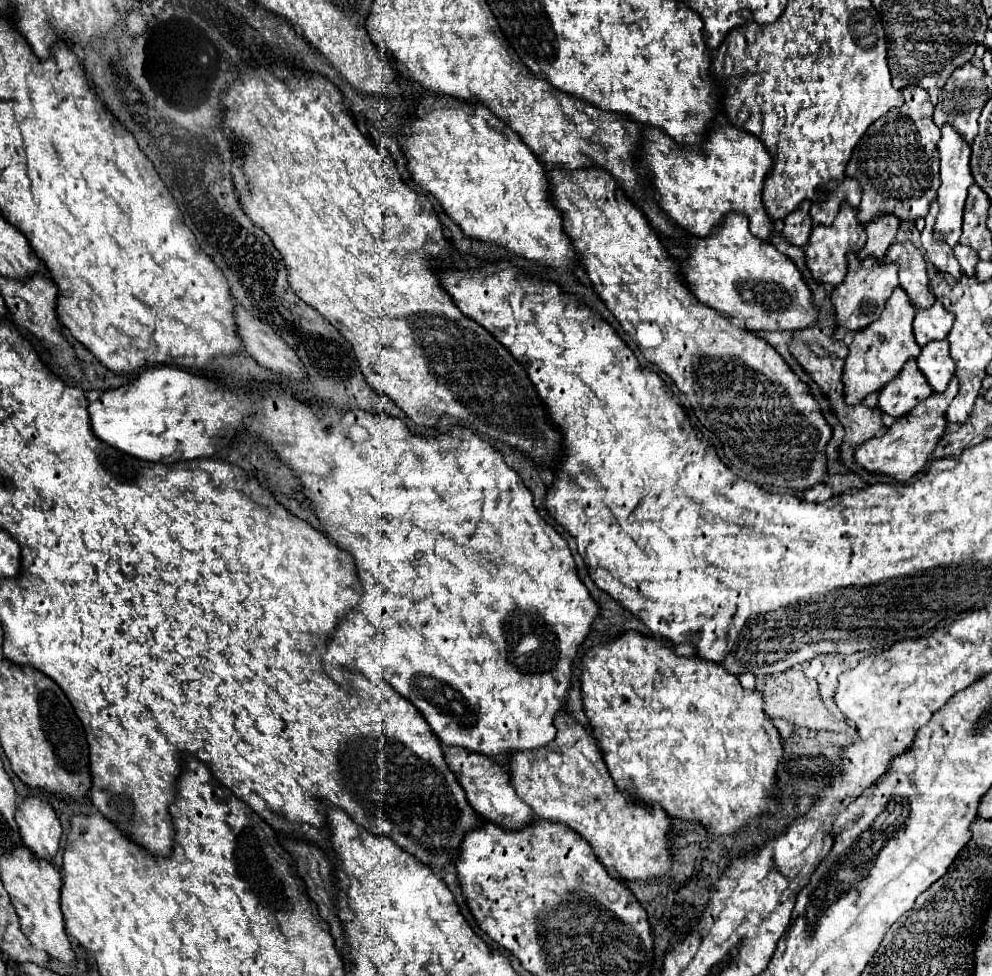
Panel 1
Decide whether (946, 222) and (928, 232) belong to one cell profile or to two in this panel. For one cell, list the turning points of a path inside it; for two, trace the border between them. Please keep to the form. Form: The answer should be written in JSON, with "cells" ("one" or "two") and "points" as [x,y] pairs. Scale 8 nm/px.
{"cells":"two","points":[[936,198],[938,199],[939,212],[938,217],[935,219],[935,237],[937,239],[946,241],[947,245],[950,245],[951,249],[953,249]]}

